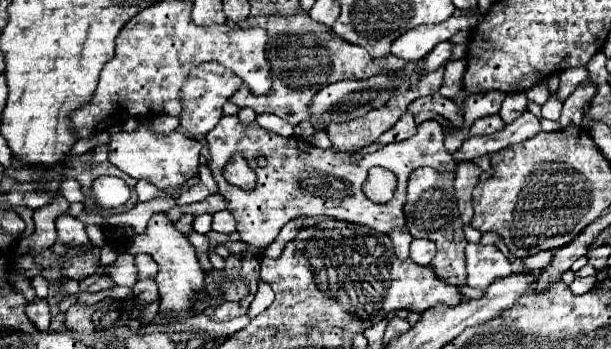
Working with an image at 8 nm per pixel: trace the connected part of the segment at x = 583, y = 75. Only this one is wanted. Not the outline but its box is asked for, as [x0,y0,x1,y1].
[555,66,589,102]

